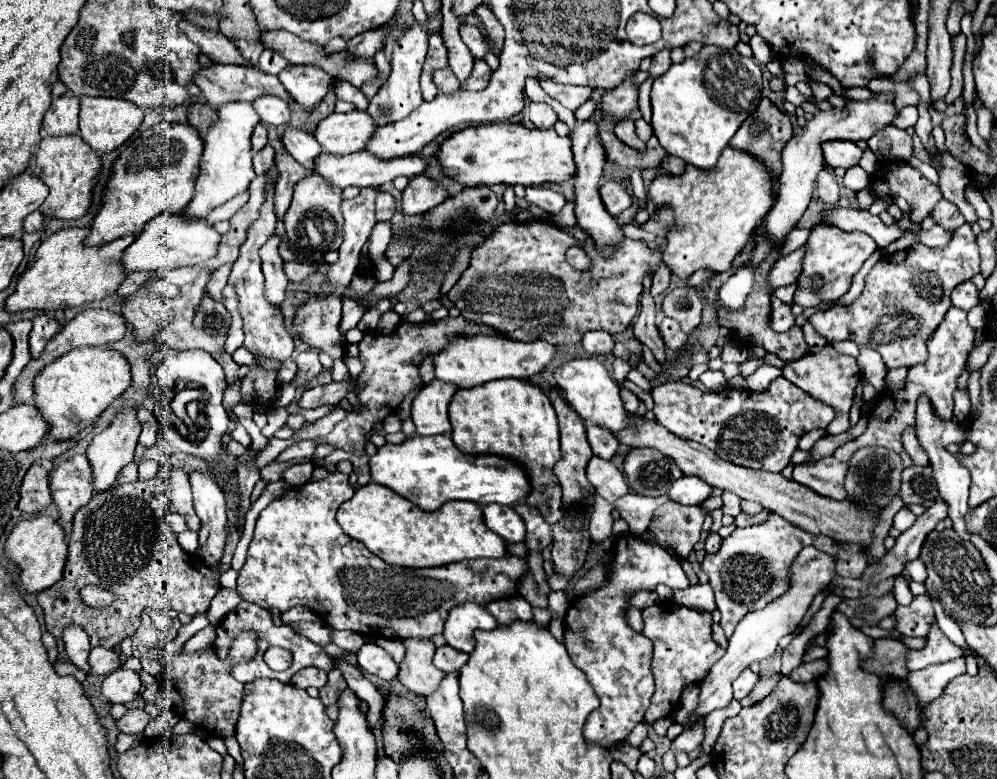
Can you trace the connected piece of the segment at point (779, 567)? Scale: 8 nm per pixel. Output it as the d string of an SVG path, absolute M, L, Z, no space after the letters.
M771 514L767 522L749 526L749 528L737 528L731 536L727 536L721 544L721 550L717 554L707 554L701 568L709 576L709 584L715 592L717 610L721 612L720 625L729 638L735 630L739 620L747 612L753 612L757 608L763 608L771 600L779 598L789 588L791 580L791 564L795 556L805 548L805 544L815 546L821 552L827 552L835 558L835 570L839 576L859 578L863 570L867 568L863 546L859 544L841 544L829 536L815 536L809 532L803 532L801 528L795 528L793 524L787 524L781 516Z

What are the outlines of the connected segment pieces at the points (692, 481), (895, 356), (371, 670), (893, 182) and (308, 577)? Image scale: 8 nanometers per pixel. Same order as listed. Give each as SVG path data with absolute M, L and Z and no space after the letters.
M683 476L673 482L669 490L671 500L679 504L689 504L689 506L699 506L707 498L711 498L711 486L697 476Z
M969 224L957 228L945 248L911 244L883 258L865 276L865 288L849 306L835 306L809 318L827 342L853 340L877 350L887 368L915 366L927 358L927 340L951 306L951 290L979 274L979 248Z
M367 642L357 652L357 660L359 660L359 666L367 674L373 674L373 676L387 680L387 682L391 682L399 672L399 664L391 658L391 654L387 654L381 646L377 646L373 642Z
M891 162L883 166L871 178L871 188L881 198L903 196L913 206L911 222L915 224L919 224L943 198L933 182L929 182L921 172L913 170L905 162Z
M339 470L329 472L329 478L311 480L303 486L287 488L285 494L261 510L255 534L247 550L247 560L239 570L237 592L243 600L255 602L263 608L277 608L287 612L293 606L313 610L327 626L335 630L353 630L359 634L381 634L383 638L431 638L443 632L449 610L465 602L489 604L491 600L517 594L519 580L527 574L527 560L519 556L503 556L497 560L467 560L445 564L439 568L395 568L385 564L379 556L371 554L365 544L349 538L335 520L343 502L355 494L349 476Z

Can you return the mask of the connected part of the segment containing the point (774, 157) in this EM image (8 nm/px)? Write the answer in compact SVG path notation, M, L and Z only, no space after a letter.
M763 98L759 102L757 110L741 124L739 132L735 132L729 146L735 150L741 150L741 152L745 150L751 156L755 156L759 162L765 164L765 168L771 172L773 180L777 180L779 172L781 172L781 152L791 138L793 138L793 126L791 126L789 118L769 98Z

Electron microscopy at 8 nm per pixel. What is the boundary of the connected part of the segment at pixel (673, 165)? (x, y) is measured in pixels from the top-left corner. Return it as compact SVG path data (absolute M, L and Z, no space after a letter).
M665 158L663 160L663 164L661 164L661 168L663 170L667 170L669 174L681 174L683 172L683 166L685 166L685 162L683 160L679 160L679 158Z

